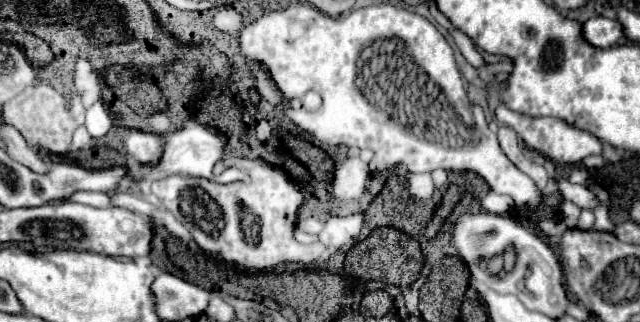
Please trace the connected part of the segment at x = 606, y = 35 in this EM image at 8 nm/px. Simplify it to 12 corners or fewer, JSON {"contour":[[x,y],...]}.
{"contour":[[591,18],[583,36],[597,48],[621,38],[623,26],[611,18]]}

